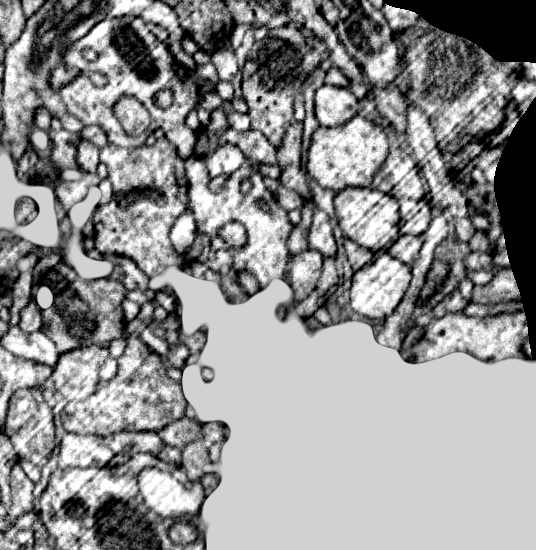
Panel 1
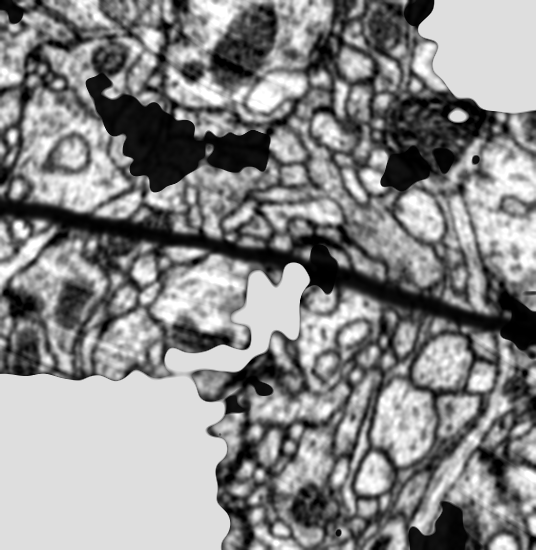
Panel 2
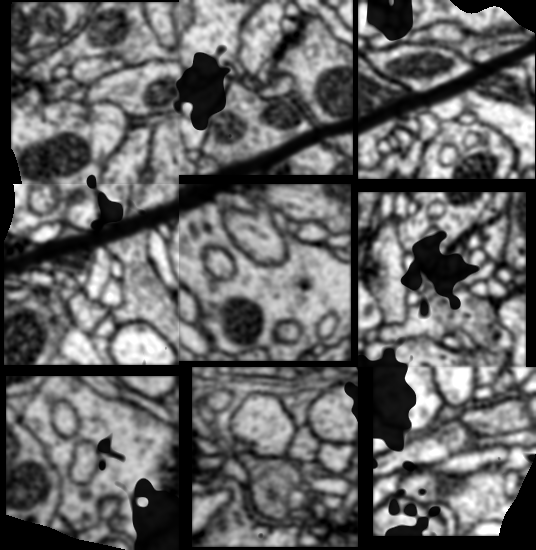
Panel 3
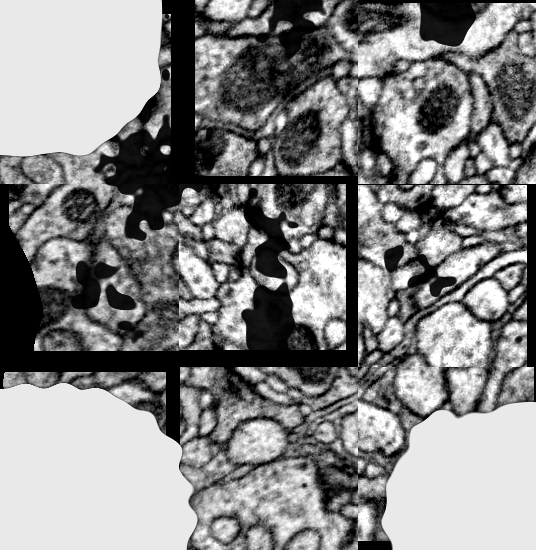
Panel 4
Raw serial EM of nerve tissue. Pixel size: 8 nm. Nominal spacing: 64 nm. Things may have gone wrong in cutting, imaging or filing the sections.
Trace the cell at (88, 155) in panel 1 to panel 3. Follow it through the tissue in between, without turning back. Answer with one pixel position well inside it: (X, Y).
(405, 137)

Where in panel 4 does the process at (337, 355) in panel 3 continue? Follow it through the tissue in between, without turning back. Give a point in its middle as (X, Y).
(392, 335)

